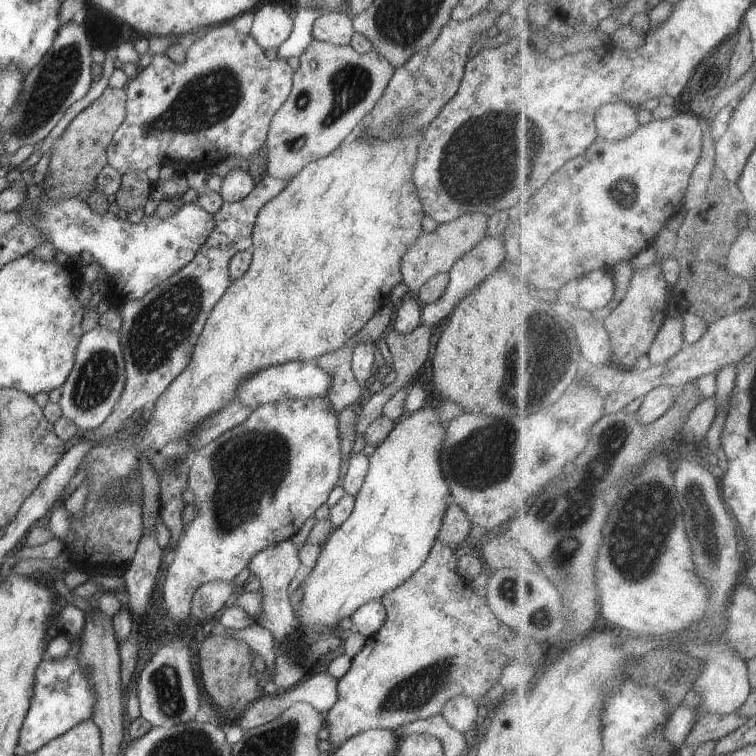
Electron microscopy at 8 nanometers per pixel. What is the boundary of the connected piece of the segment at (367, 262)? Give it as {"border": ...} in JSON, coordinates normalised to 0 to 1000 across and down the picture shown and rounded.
{"border":[[[561,171],[550,173],[538,181],[525,180],[520,184],[493,184],[484,185],[481,180],[474,179],[455,187],[447,196],[443,196],[434,206],[417,212],[406,217],[390,234],[386,234],[380,245],[362,261],[358,262],[340,283],[337,298],[335,302],[335,324],[333,324],[333,341],[331,352],[325,362],[313,372],[307,372],[307,376],[299,384],[298,390],[283,403],[272,422],[270,434],[263,442],[259,455],[255,458],[255,467],[249,480],[249,484],[239,492],[228,508],[208,526],[204,533],[204,544],[200,548],[196,561],[190,563],[189,574],[180,574],[180,577],[159,577],[153,585],[146,587],[127,587],[119,598],[111,604],[107,612],[107,619],[115,619],[114,631],[119,632],[118,652],[112,664],[112,679],[103,687],[94,684],[94,692],[99,706],[98,717],[94,721],[87,721],[99,741],[99,751],[108,753],[118,757],[130,750],[161,751],[169,749],[173,738],[179,734],[181,722],[184,721],[187,709],[189,708],[189,683],[188,671],[185,665],[165,664],[146,665],[138,660],[132,651],[138,648],[140,642],[156,634],[180,631],[183,634],[184,624],[183,610],[196,607],[200,615],[205,619],[208,628],[212,630],[213,624],[228,612],[241,612],[250,610],[253,604],[254,593],[249,587],[247,577],[258,567],[258,563],[270,556],[274,550],[287,546],[294,542],[310,526],[311,516],[315,513],[320,504],[328,499],[337,496],[347,488],[370,483],[373,480],[386,478],[415,479],[431,467],[444,466],[460,452],[470,442],[474,442],[481,430],[515,398],[516,385],[532,373],[530,364],[530,347],[536,333],[542,328],[561,307],[558,304],[558,291],[561,291],[562,280],[558,278],[556,262],[553,262],[553,251],[545,241],[545,222],[550,217],[550,204],[553,204],[553,193],[560,185]]]}

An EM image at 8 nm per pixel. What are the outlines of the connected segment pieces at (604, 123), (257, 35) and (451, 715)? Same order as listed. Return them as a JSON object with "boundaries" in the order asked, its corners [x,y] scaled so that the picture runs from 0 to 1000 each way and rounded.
{"boundaries":[[[[810,136],[790,153],[795,180],[808,187],[832,184],[847,168],[845,144],[833,136]]],[[[349,5],[336,17],[331,46],[348,63],[368,63],[388,41],[388,26],[377,8]]],[[[607,918],[587,931],[583,946],[595,960],[614,971],[619,966],[630,963],[631,929],[620,921]]]]}

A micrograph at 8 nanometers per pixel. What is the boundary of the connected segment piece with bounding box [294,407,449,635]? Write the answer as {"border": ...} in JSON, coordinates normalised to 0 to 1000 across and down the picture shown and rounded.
{"border":[[[570,538],[537,548],[488,604],[488,623],[470,656],[466,680],[427,717],[415,751],[397,772],[399,792],[389,812],[403,832],[417,840],[437,837],[439,831],[448,828],[452,817],[464,817],[479,800],[503,794],[561,746],[593,672],[589,656],[594,655],[594,646],[581,612],[589,566],[590,561],[581,554],[578,542]]]}

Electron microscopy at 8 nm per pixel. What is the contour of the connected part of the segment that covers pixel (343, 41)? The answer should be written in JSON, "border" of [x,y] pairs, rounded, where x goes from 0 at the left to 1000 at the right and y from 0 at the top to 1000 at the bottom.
{"border":[[[456,12],[429,17],[417,28],[413,48],[442,61],[460,60],[468,48],[467,24]]]}

